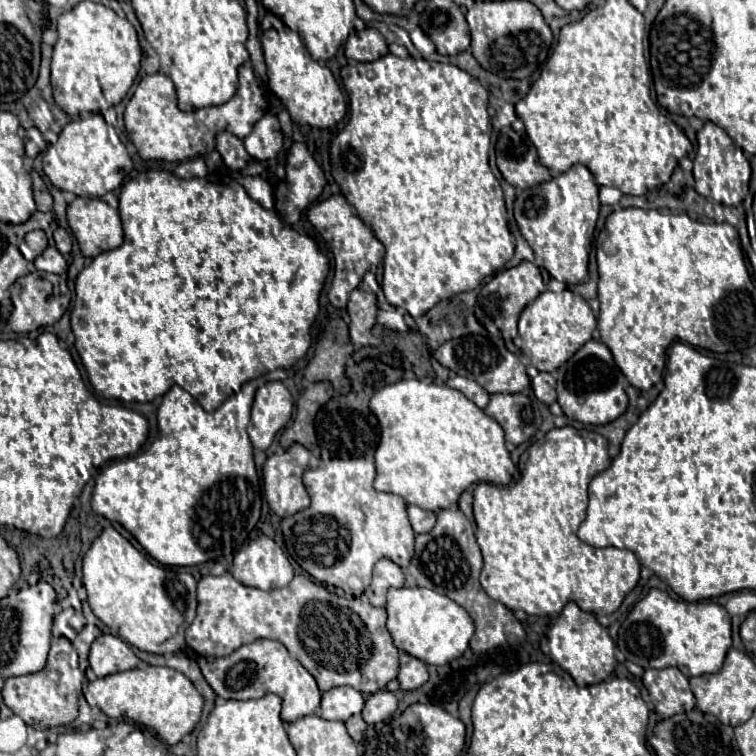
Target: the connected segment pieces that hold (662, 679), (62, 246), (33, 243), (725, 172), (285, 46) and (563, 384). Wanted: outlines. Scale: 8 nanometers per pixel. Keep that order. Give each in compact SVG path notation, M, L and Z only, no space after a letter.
M678 668L646 670L642 682L650 692L654 710L662 718L687 713L695 707L696 700L688 686L688 678Z
M58 227L53 234L53 238L56 240L56 246L58 246L58 250L60 250L62 254L68 254L68 252L70 252L70 248L72 248L72 238L70 238L70 234L66 232L65 229Z
M34 230L34 232L28 232L26 234L26 244L36 252L40 254L46 246L48 246L48 240L46 240L46 234L42 230Z
M706 122L698 132L698 150L693 159L692 172L696 178L696 192L704 198L714 198L724 205L733 206L740 204L749 193L752 173L750 162L743 151L730 140L730 136L714 122Z
M284 27L280 32L272 28L262 34L260 42L264 50L268 88L282 100L292 120L314 128L336 126L346 114L346 100L330 68L310 56L300 34L292 32L288 27Z
M600 340L586 342L564 366L552 372L556 378L556 392L558 392L558 404L564 410L564 414L572 420L578 420L582 424L602 426L612 420L616 420L620 414L624 414L628 406L626 396L626 378L616 366L612 352L606 344Z

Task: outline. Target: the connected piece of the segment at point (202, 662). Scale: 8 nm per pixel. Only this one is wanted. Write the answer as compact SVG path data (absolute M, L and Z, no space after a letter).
M260 638L252 644L240 646L228 656L216 658L214 662L208 662L206 658L198 658L198 666L210 688L220 698L250 700L250 698L260 698L268 692L278 694L282 698L280 717L284 722L294 722L302 716L310 716L320 706L320 690L314 676L296 658L292 658L288 648L278 640Z

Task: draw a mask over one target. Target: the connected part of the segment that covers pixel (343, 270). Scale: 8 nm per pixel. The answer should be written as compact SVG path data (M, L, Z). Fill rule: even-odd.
M332 194L328 200L322 200L307 211L310 224L320 232L320 236L328 242L336 264L334 264L334 280L328 290L328 300L336 308L346 308L348 296L358 284L362 282L366 270L370 270L372 264L380 264L384 258L384 246L378 242L378 238L372 234L372 230L356 216L354 208L346 202L344 196Z

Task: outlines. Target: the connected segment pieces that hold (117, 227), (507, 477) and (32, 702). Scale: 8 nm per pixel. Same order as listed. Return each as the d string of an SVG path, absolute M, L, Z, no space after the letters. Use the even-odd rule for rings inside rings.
M76 198L68 206L68 224L88 258L96 258L124 242L118 210L98 198Z
M406 370L405 377L400 382L388 384L372 396L370 410L376 414L382 428L380 444L376 450L374 488L402 496L406 504L438 512L456 504L460 494L470 484L482 480L506 486L516 472L516 466L506 450L502 426L494 418L484 414L484 410L470 402L462 392L448 386L438 386L430 378L417 379L412 371Z
M58 638L52 642L48 664L44 666L44 670L40 670L36 674L6 678L2 696L4 696L4 704L16 716L20 716L28 726L32 726L36 730L66 726L72 722L74 722L73 728L76 730L79 730L83 724L96 729L105 729L108 725L108 717L97 707L91 707L83 694L78 697L78 694L82 693L84 681L85 673L79 668L79 657L72 642L66 638Z

